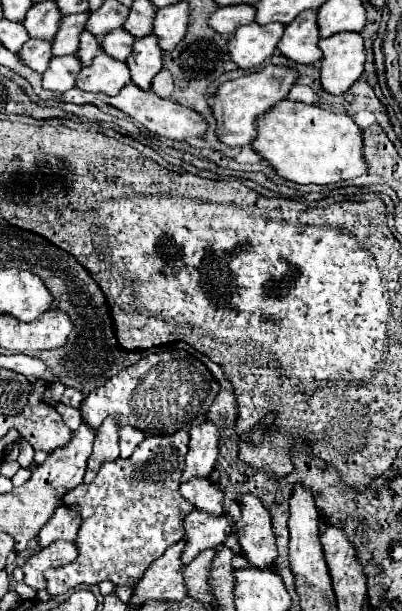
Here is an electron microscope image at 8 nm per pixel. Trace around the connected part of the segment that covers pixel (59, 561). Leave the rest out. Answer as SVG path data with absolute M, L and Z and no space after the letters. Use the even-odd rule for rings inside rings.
M54 541L46 549L34 551L22 567L24 583L36 591L46 589L46 581L44 581L42 573L50 567L62 567L62 565L72 563L76 559L76 555L78 555L78 549L76 549L74 541Z

